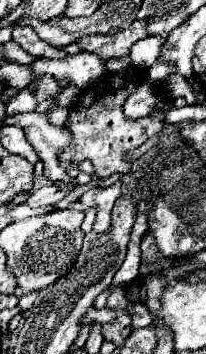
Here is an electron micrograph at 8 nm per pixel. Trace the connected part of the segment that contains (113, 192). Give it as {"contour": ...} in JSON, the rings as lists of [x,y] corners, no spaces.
{"contour":[[[115,182],[109,188],[91,188],[81,196],[81,202],[89,208],[97,210],[97,218],[93,224],[95,232],[105,232],[111,224],[111,210],[117,202],[117,198],[121,196],[121,182]]]}

